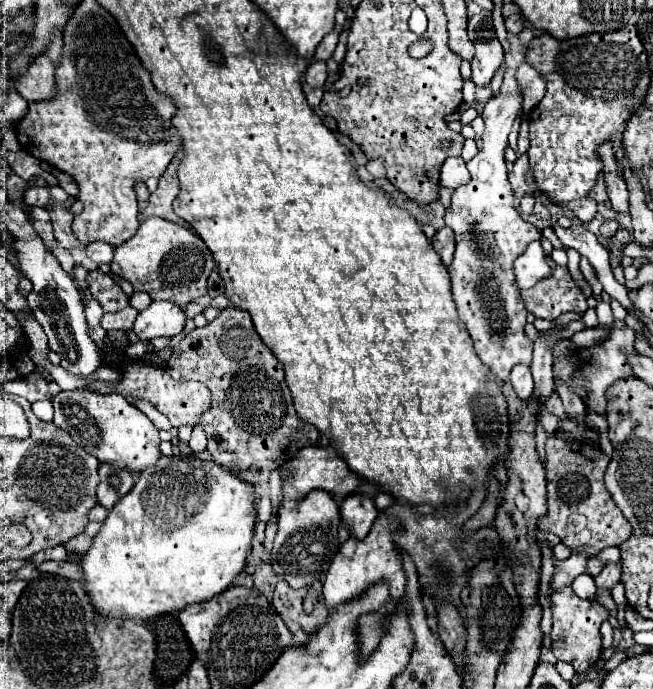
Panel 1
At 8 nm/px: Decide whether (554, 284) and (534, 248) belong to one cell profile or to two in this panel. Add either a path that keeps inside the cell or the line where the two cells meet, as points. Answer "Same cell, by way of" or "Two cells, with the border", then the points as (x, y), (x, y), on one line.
Two cells, with the border (521, 290), (532, 288), (532, 286), (535, 286), (540, 280), (543, 280), (544, 278), (547, 278), (550, 275), (551, 270), (545, 259), (546, 254)

